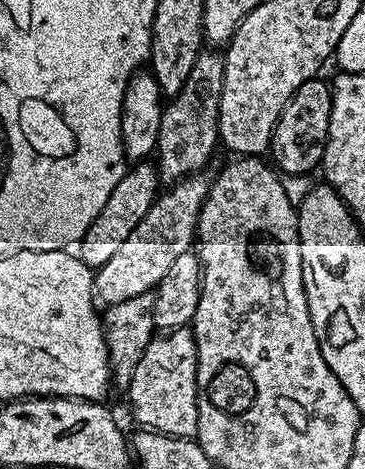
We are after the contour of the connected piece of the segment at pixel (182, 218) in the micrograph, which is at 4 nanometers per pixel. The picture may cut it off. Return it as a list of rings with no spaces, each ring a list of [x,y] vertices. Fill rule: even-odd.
[[[203,172],[190,174],[187,178],[168,185],[156,197],[149,212],[145,212],[141,224],[137,224],[137,228],[129,232],[121,248],[117,248],[117,252],[104,266],[94,271],[93,298],[100,307],[121,304],[121,300],[152,293],[165,272],[169,272],[170,266],[177,261],[177,256],[192,249],[199,228],[199,213],[211,187],[211,182],[205,175]]]

